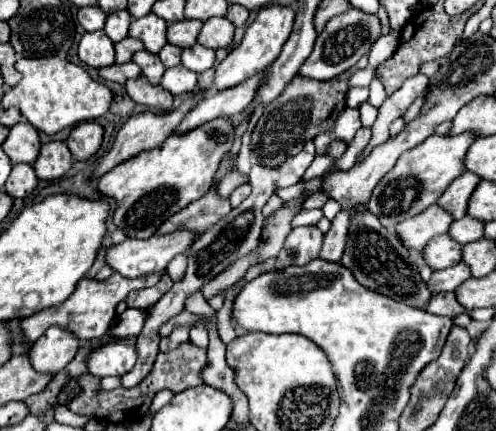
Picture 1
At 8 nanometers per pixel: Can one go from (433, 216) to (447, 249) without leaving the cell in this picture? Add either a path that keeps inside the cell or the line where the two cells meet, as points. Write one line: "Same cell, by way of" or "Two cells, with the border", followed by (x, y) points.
Two cells, with the border (418, 255), (423, 251), (424, 245), (427, 244), (427, 242), (431, 240), (431, 238), (447, 233)

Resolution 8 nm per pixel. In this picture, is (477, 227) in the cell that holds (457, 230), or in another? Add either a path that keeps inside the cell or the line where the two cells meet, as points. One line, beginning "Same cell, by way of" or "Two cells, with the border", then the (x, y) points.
Same cell, by way of (467, 233)

